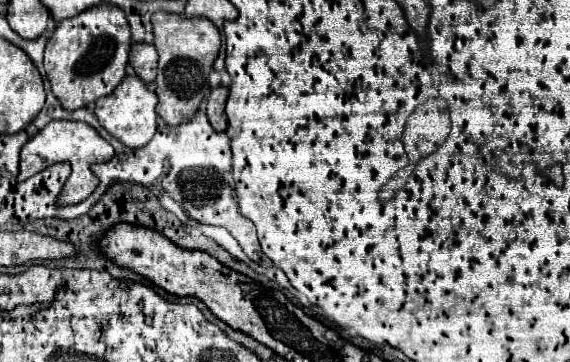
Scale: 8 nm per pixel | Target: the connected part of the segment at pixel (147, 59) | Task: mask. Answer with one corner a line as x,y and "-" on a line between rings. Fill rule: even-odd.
134,42
130,48
130,66
134,68
136,76
142,78
146,84
150,84
156,78
158,68
158,52
154,44
146,42

